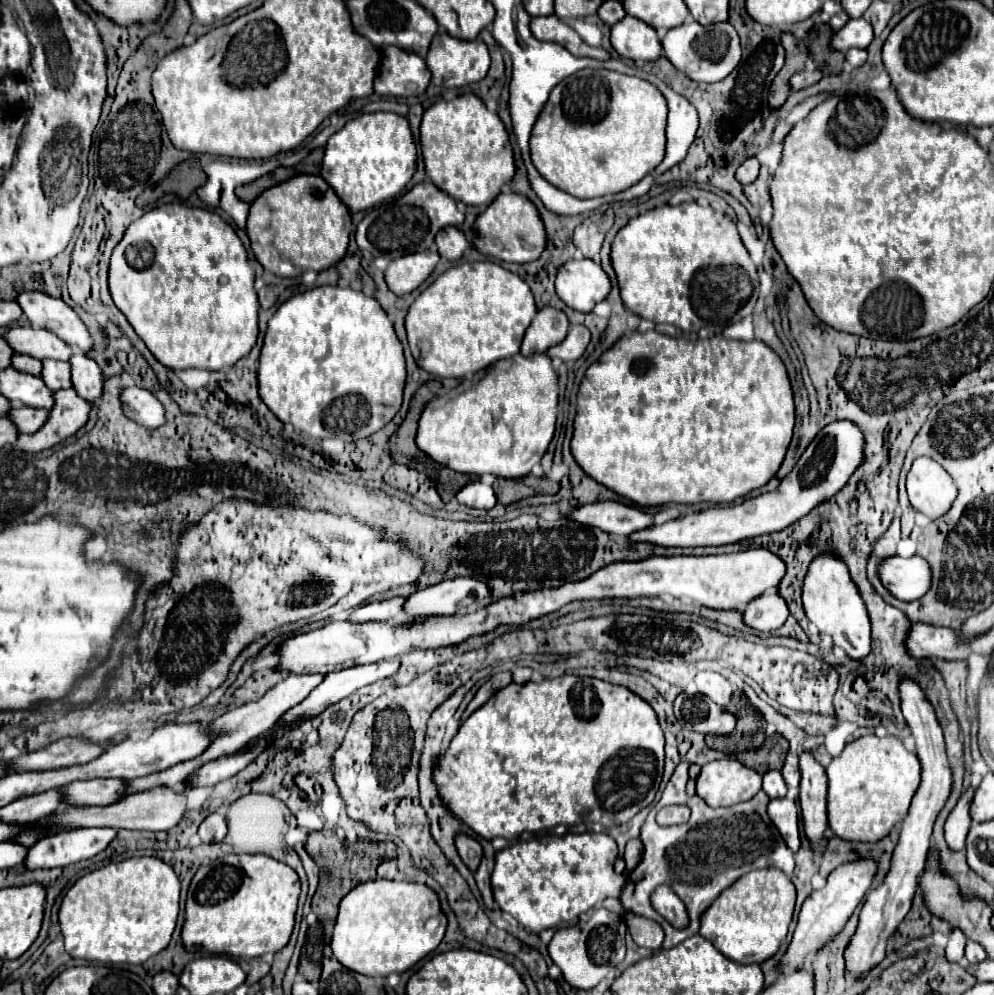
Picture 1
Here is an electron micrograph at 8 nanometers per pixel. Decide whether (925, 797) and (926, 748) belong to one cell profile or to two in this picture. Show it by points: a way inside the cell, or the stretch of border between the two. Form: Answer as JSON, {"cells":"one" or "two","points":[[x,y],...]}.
{"cells":"one","points":[[929,772]]}

